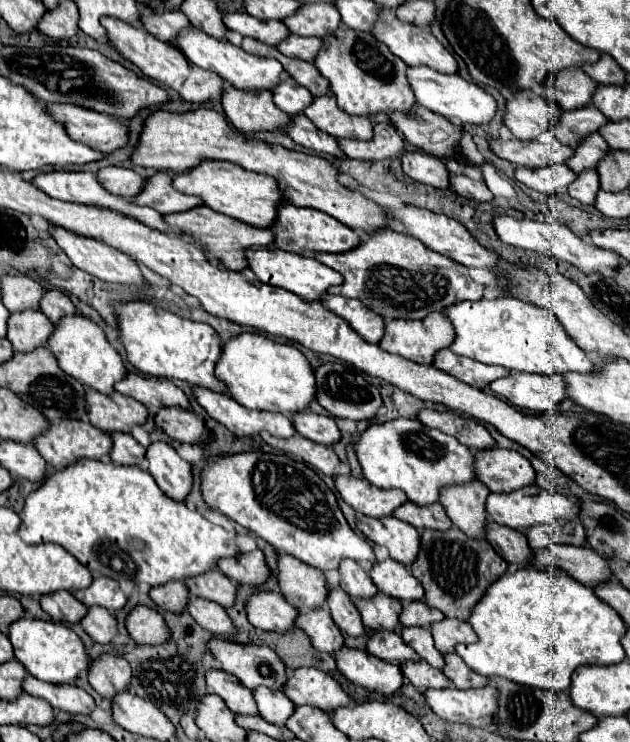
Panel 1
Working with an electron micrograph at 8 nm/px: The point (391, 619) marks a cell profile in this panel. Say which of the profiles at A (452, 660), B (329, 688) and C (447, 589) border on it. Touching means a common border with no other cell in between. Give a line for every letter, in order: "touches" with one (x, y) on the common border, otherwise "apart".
A: apart
B: apart
C: apart

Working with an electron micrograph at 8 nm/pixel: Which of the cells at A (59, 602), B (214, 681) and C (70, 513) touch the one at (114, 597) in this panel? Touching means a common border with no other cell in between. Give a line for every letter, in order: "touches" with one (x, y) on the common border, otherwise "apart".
A: touches (78, 600)
B: apart
C: touches (107, 576)

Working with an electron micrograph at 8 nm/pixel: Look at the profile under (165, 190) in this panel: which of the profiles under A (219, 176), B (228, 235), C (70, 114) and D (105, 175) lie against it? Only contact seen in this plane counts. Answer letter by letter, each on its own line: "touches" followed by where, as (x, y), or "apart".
A: touches (185, 192)
B: touches (184, 211)
C: apart
D: touches (140, 191)

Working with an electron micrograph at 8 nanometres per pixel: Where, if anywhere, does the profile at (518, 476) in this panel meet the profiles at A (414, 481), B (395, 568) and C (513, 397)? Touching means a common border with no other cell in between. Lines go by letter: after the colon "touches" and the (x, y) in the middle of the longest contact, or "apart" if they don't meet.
A: touches (473, 465)
B: apart
C: apart

